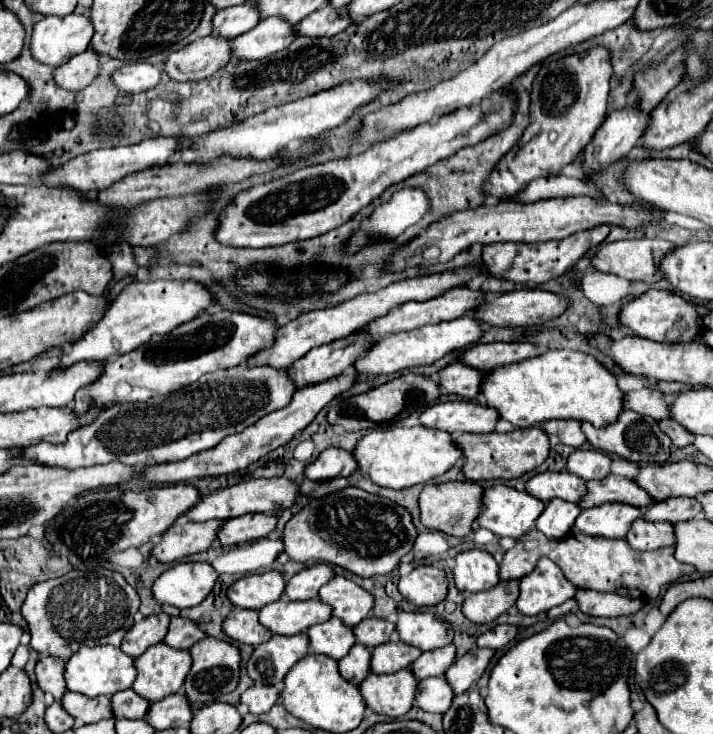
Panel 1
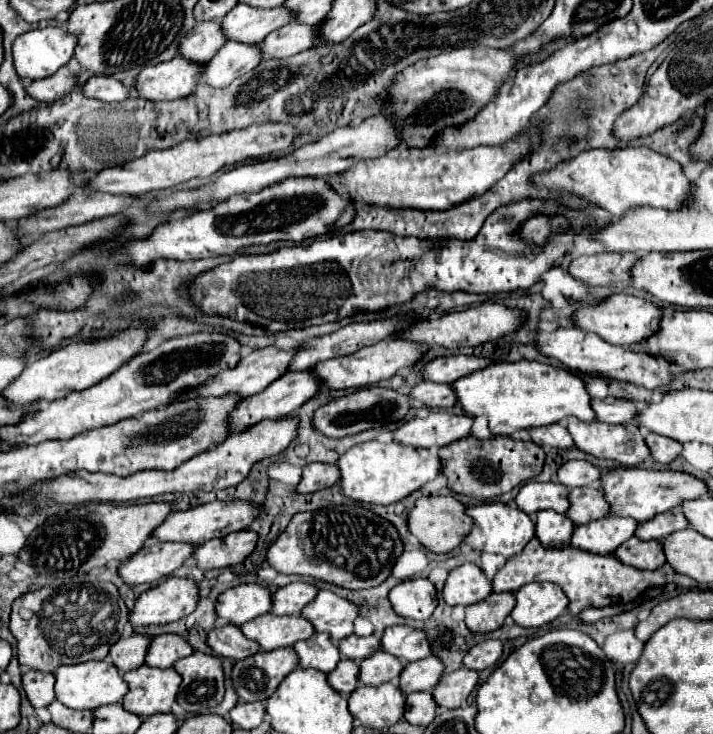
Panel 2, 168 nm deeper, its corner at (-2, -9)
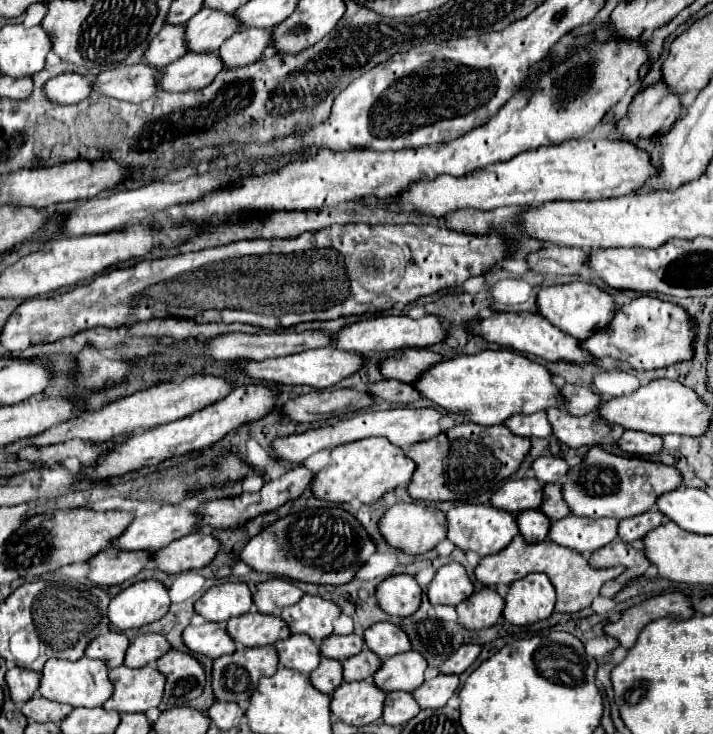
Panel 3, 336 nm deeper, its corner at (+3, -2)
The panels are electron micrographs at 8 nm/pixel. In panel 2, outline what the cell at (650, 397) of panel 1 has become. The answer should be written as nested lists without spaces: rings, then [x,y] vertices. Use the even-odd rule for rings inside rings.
[[[623,397],[595,399],[593,409],[597,413],[597,421],[603,423],[633,423],[633,417],[639,413],[635,401]]]

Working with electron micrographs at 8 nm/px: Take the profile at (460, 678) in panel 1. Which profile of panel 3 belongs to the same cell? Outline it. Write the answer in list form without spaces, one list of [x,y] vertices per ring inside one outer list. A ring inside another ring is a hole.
[[[436,676],[412,692],[420,708],[442,708],[458,688],[458,676]]]

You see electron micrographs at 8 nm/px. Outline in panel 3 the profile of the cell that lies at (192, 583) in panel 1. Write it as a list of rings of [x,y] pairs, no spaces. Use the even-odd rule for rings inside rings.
[[[142,580],[110,600],[108,620],[110,624],[124,630],[138,630],[144,624],[152,624],[160,620],[170,608],[168,590],[156,580]]]

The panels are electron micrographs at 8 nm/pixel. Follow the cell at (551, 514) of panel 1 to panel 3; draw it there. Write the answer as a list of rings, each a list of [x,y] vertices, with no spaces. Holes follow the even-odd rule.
[[[522,510],[520,514],[516,514],[516,524],[528,544],[542,542],[548,536],[550,528],[550,520],[540,510]]]

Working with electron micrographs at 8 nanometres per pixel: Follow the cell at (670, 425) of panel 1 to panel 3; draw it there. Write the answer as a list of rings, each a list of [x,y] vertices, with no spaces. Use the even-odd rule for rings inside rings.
[[[626,430],[622,434],[622,438],[618,440],[618,448],[622,452],[634,454],[634,456],[652,456],[662,450],[662,438],[654,436],[654,434]]]

